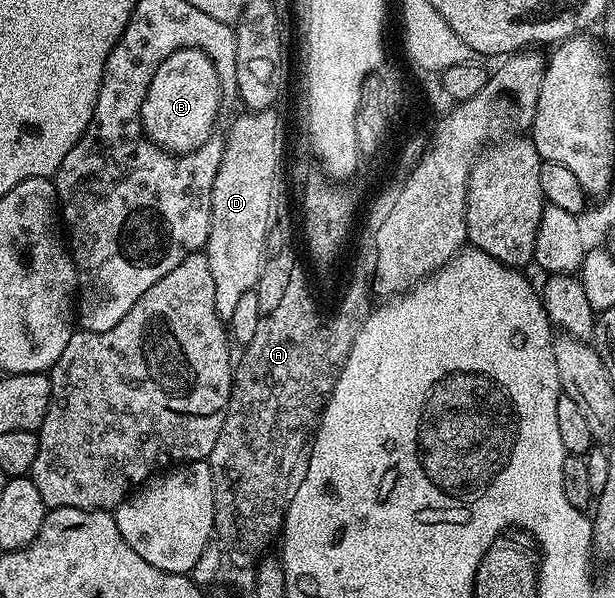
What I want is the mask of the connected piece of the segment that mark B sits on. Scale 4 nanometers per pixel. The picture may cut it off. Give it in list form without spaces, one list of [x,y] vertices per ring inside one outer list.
[[[183,47],[173,52],[160,63],[152,75],[151,85],[141,102],[141,127],[145,135],[157,147],[172,154],[185,154],[197,147],[197,139],[204,139],[205,131],[209,131],[209,123],[218,120],[221,105],[223,84],[218,77],[214,63],[201,51],[194,47]]]

